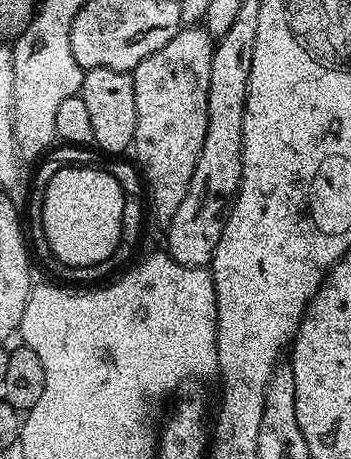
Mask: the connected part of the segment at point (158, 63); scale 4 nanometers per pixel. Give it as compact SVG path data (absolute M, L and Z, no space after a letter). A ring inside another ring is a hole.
M197 26L182 28L158 52L146 56L142 64L131 71L134 80L134 104L138 107L138 124L134 143L135 161L146 183L146 198L152 201L152 210L161 224L171 222L178 212L178 204L186 200L186 192L190 188L190 180L194 176L194 168L198 164L198 156L202 152L202 144L206 140L208 127L208 93L210 92L210 68L212 67L212 51L214 39L207 30Z

